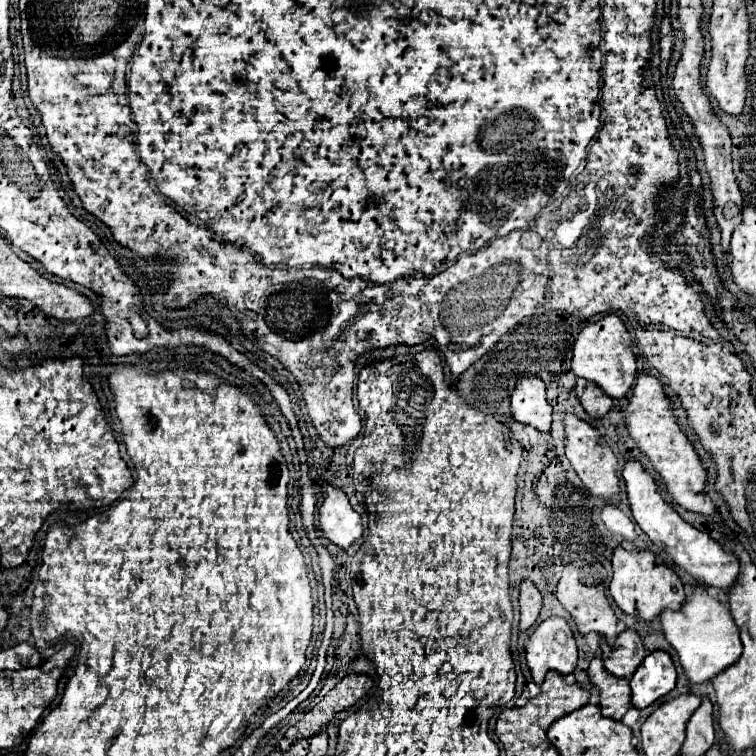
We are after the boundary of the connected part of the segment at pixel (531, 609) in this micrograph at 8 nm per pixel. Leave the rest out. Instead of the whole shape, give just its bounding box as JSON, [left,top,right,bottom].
[520,580,542,630]

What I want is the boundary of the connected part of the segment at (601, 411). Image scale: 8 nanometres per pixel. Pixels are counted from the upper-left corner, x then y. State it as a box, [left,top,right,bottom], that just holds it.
[576,378,612,418]

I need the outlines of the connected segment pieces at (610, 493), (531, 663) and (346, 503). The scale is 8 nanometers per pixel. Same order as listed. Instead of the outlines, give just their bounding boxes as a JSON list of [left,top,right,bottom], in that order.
[[564,414,618,504],[526,616,578,684],[318,484,362,548]]

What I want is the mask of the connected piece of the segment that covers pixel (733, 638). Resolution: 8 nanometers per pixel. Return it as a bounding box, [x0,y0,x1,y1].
[660,588,742,684]

